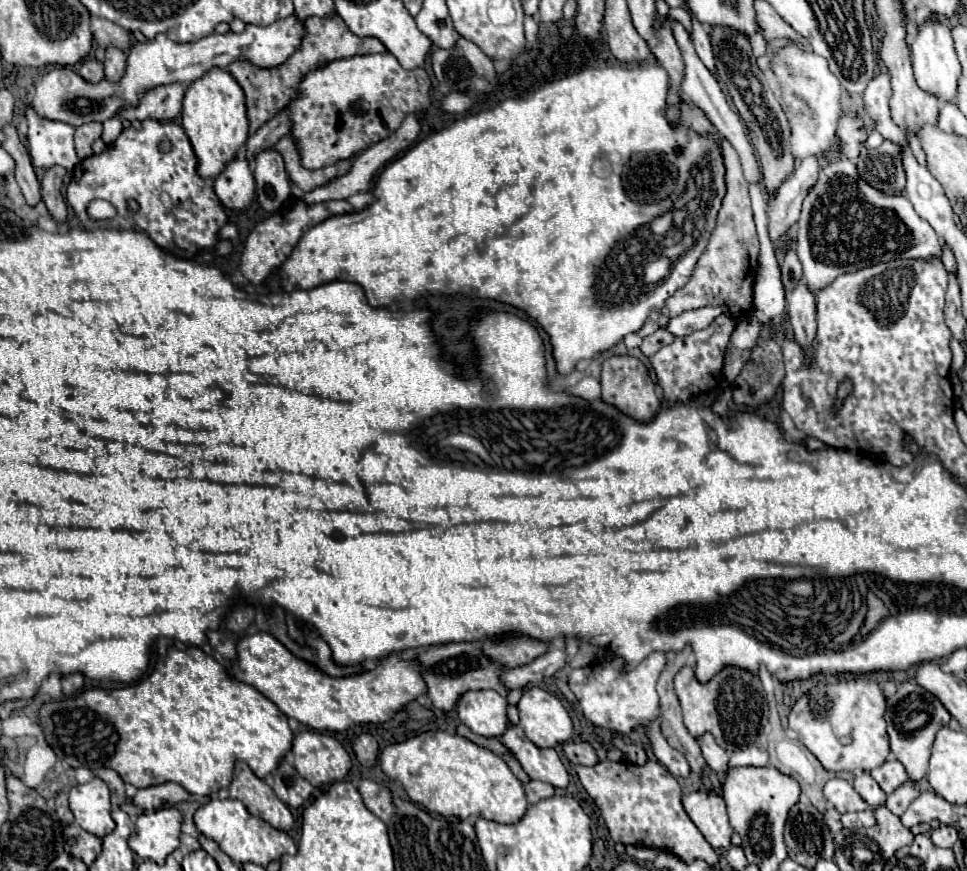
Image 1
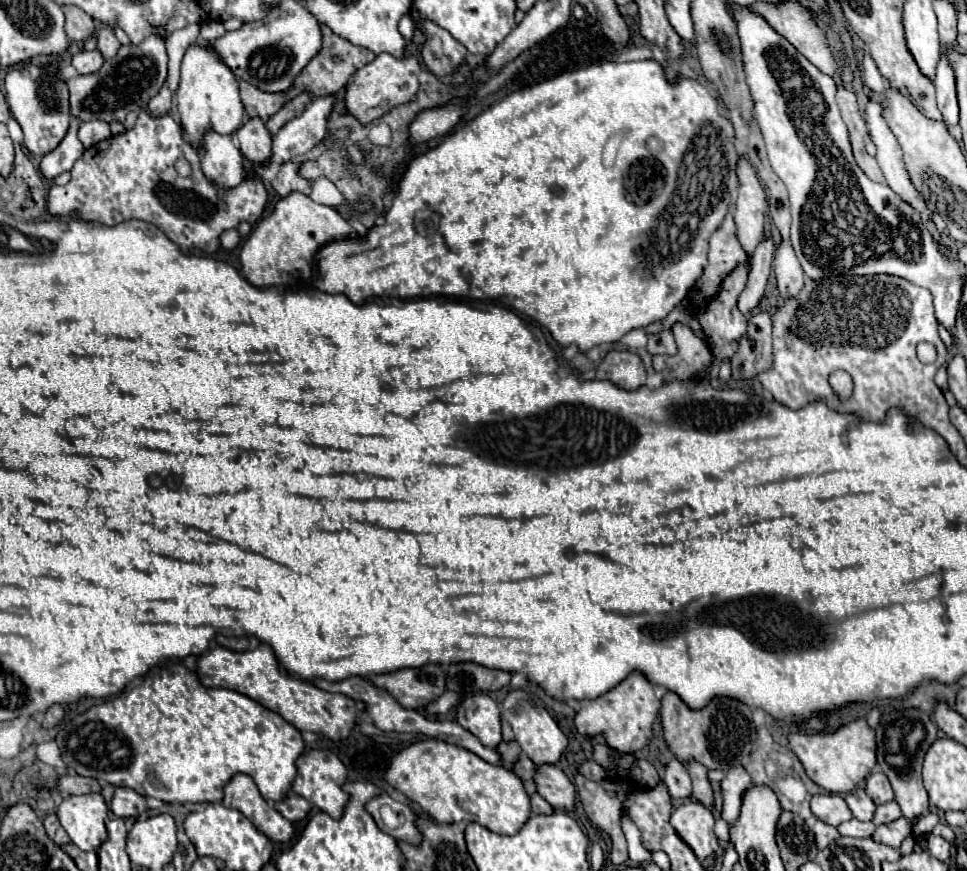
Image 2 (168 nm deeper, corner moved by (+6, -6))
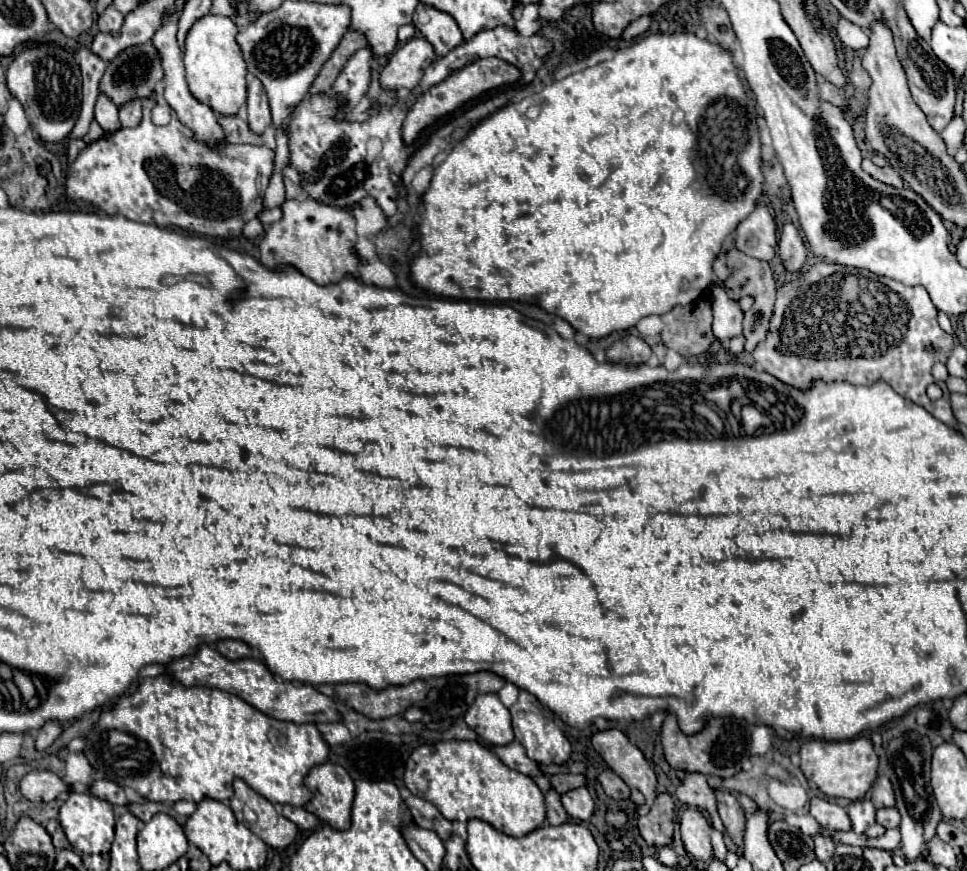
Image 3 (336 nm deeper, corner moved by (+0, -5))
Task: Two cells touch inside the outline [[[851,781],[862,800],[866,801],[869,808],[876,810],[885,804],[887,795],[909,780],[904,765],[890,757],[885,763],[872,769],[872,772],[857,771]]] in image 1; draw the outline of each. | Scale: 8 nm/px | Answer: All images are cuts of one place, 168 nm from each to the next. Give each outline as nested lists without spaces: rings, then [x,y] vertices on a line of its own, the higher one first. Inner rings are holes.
[[[890,757],[885,763],[872,769],[870,776],[880,785],[880,789],[882,789],[886,795],[890,795],[890,793],[893,793],[900,785],[909,781],[904,765],[893,757]]]
[[[857,771],[851,779],[854,790],[866,801],[869,808],[876,810],[882,804],[885,804],[887,795],[880,789],[880,785],[870,776],[869,771]]]

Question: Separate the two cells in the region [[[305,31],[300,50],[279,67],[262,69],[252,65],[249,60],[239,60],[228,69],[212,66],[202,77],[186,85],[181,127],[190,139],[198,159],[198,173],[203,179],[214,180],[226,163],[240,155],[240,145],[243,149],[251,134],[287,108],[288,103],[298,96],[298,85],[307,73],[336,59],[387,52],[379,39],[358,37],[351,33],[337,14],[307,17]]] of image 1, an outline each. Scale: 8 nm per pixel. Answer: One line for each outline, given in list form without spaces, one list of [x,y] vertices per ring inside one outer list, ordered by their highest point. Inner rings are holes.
[[[337,14],[330,17],[310,16],[305,20],[305,37],[300,50],[293,53],[289,59],[272,69],[262,69],[252,65],[249,60],[239,60],[229,66],[228,70],[238,81],[245,94],[249,134],[254,134],[264,123],[278,115],[288,103],[298,96],[298,85],[307,73],[323,67],[336,59],[347,59],[356,55],[369,55],[387,52],[379,39],[375,37],[358,37],[350,32],[346,23]]]
[[[212,66],[212,69],[206,71],[202,77],[186,85],[181,115],[181,127],[184,128],[186,136],[190,139],[190,144],[192,144],[198,159],[198,173],[203,179],[214,180],[222,172],[226,163],[240,155],[241,152],[238,152],[240,145],[243,149],[250,136],[245,94],[242,87],[230,73],[230,70]]]

